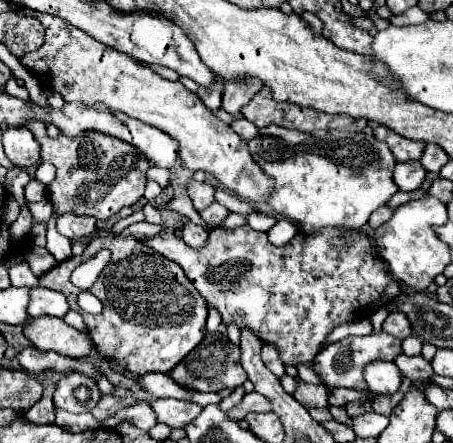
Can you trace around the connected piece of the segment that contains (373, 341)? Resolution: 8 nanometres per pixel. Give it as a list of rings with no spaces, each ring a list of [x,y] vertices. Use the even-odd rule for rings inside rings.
[[[387,333],[365,335],[365,337],[353,335],[345,341],[339,341],[321,349],[321,353],[317,353],[317,357],[313,359],[313,369],[329,387],[351,387],[351,389],[367,391],[367,385],[363,381],[363,367],[375,359],[395,359],[395,355],[399,353],[403,353],[401,341],[395,337],[389,337]]]

